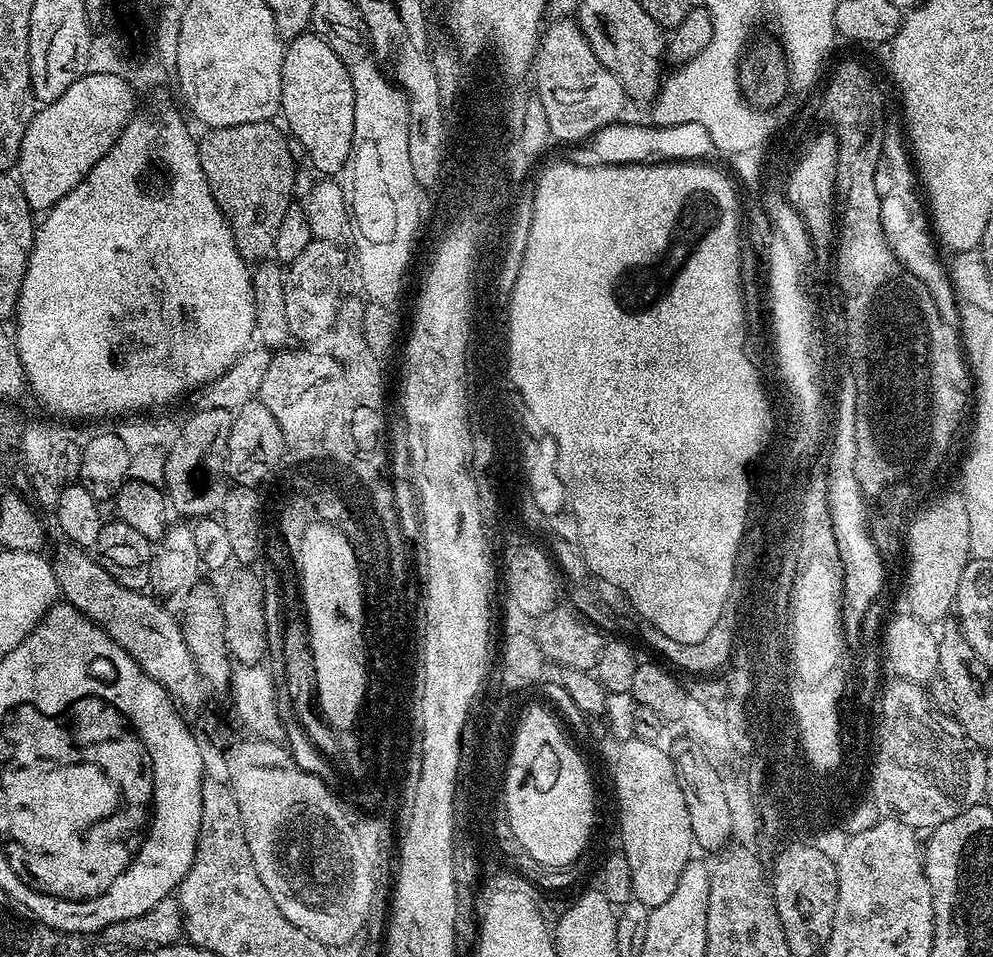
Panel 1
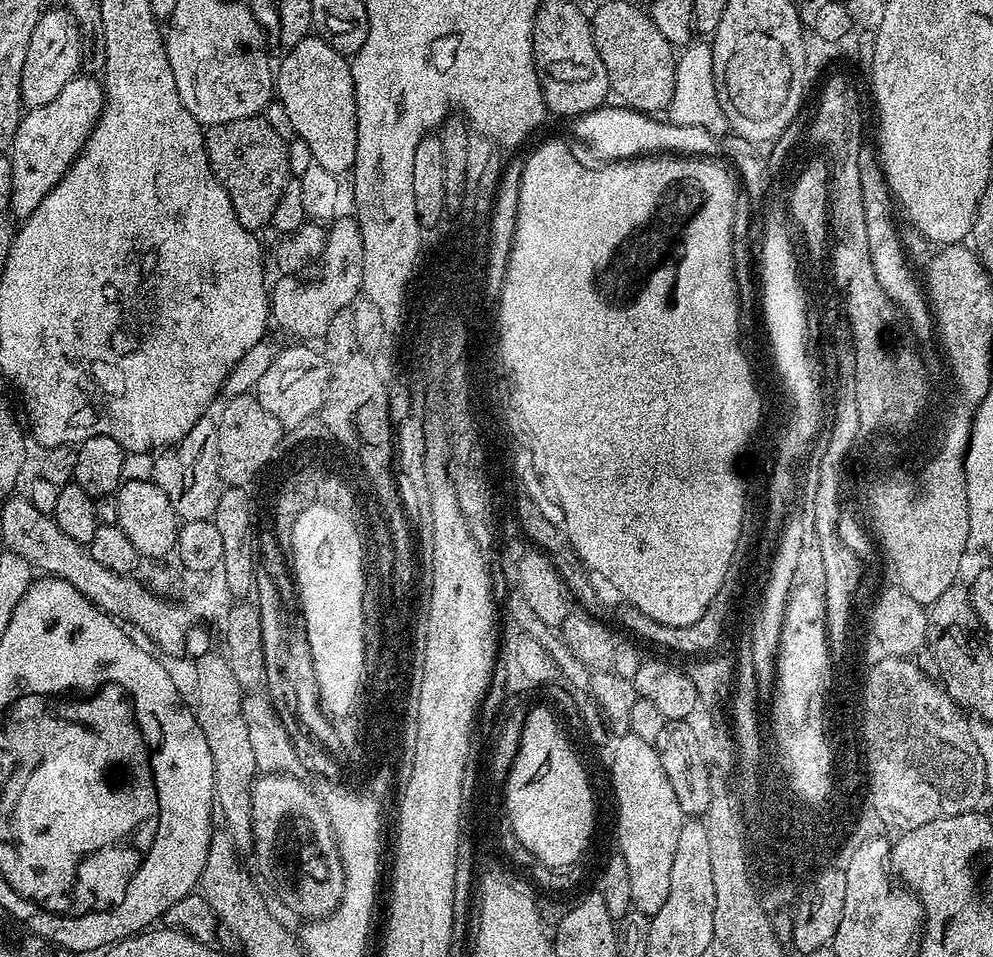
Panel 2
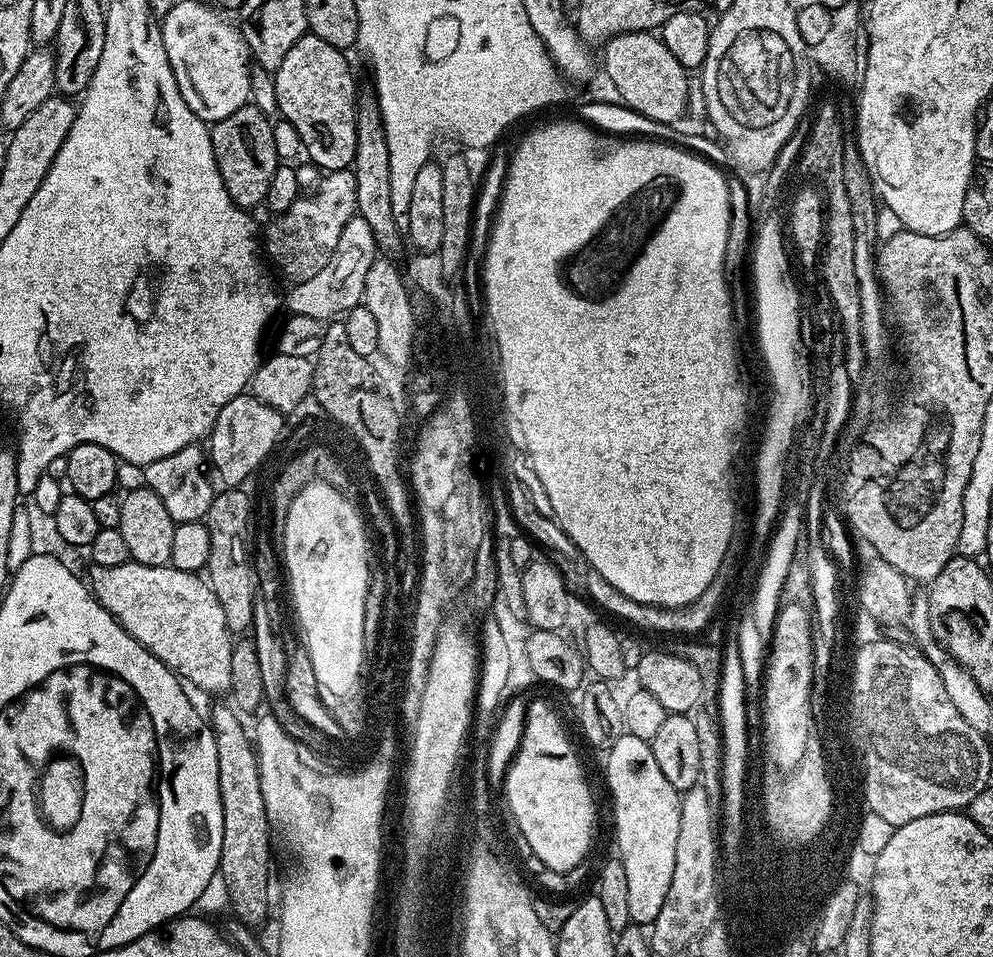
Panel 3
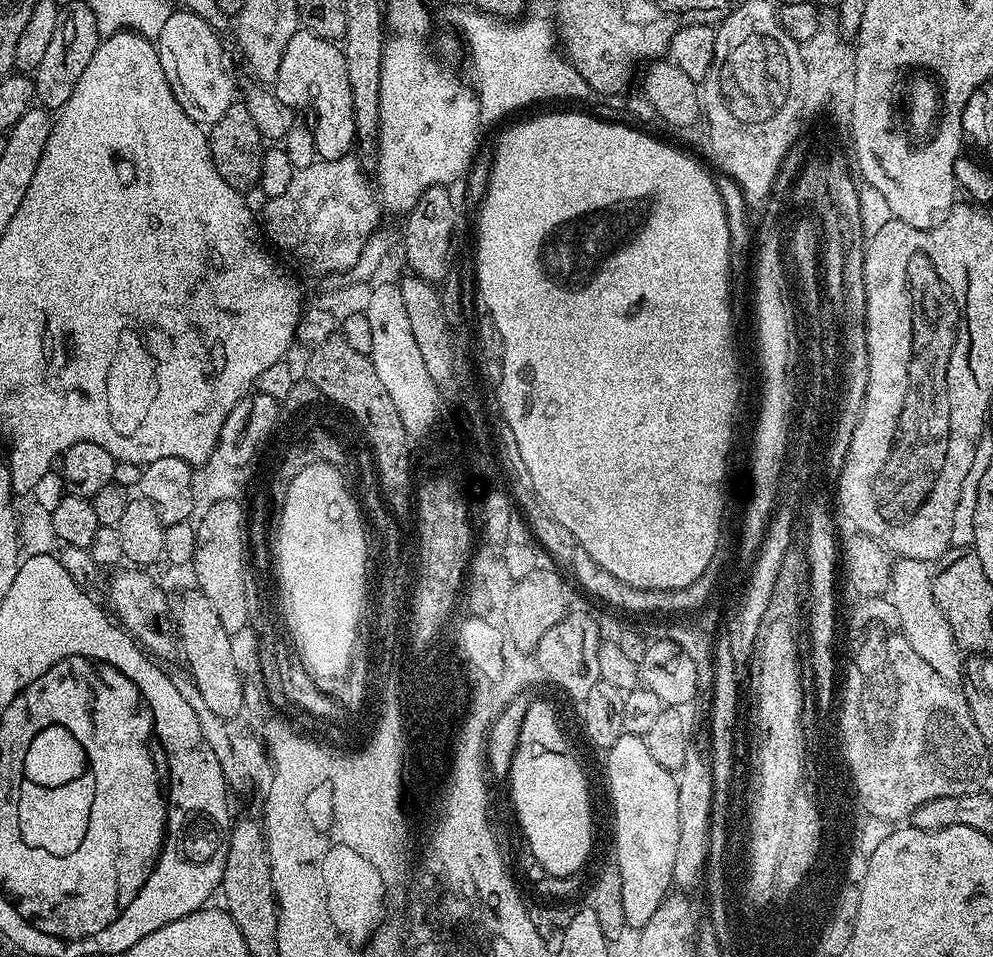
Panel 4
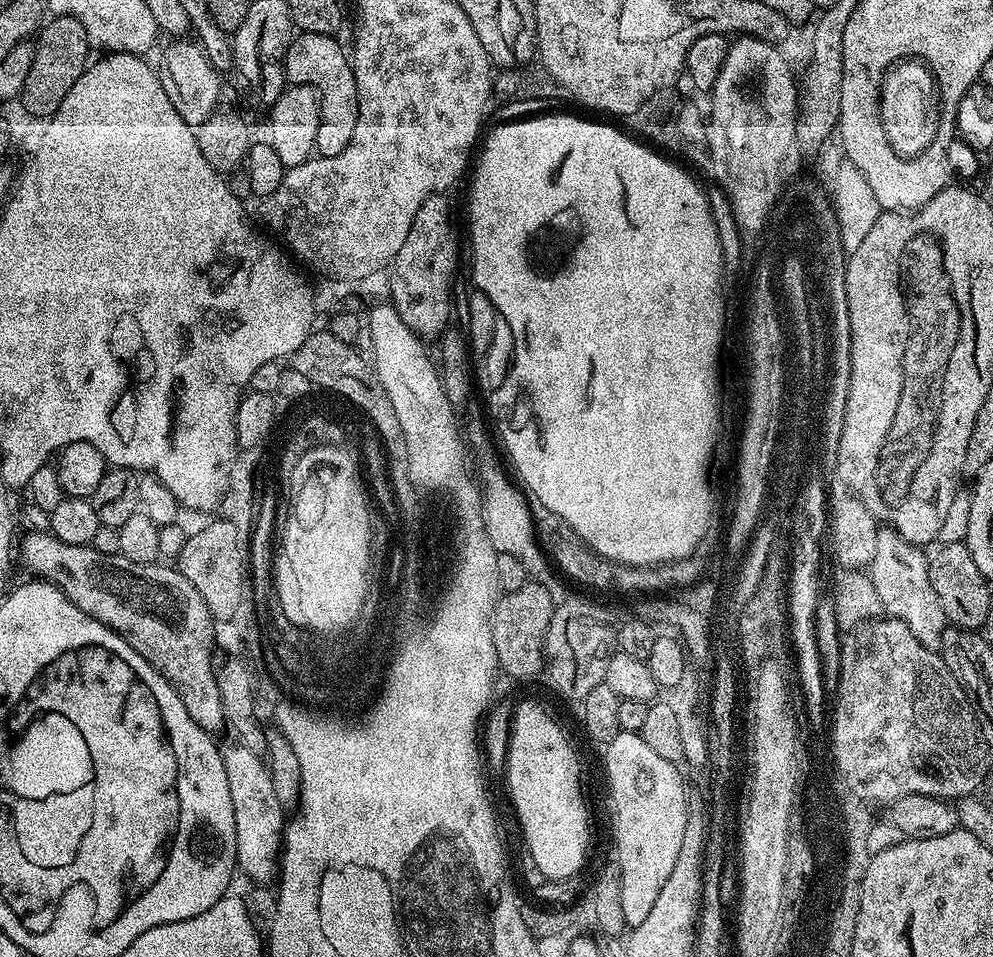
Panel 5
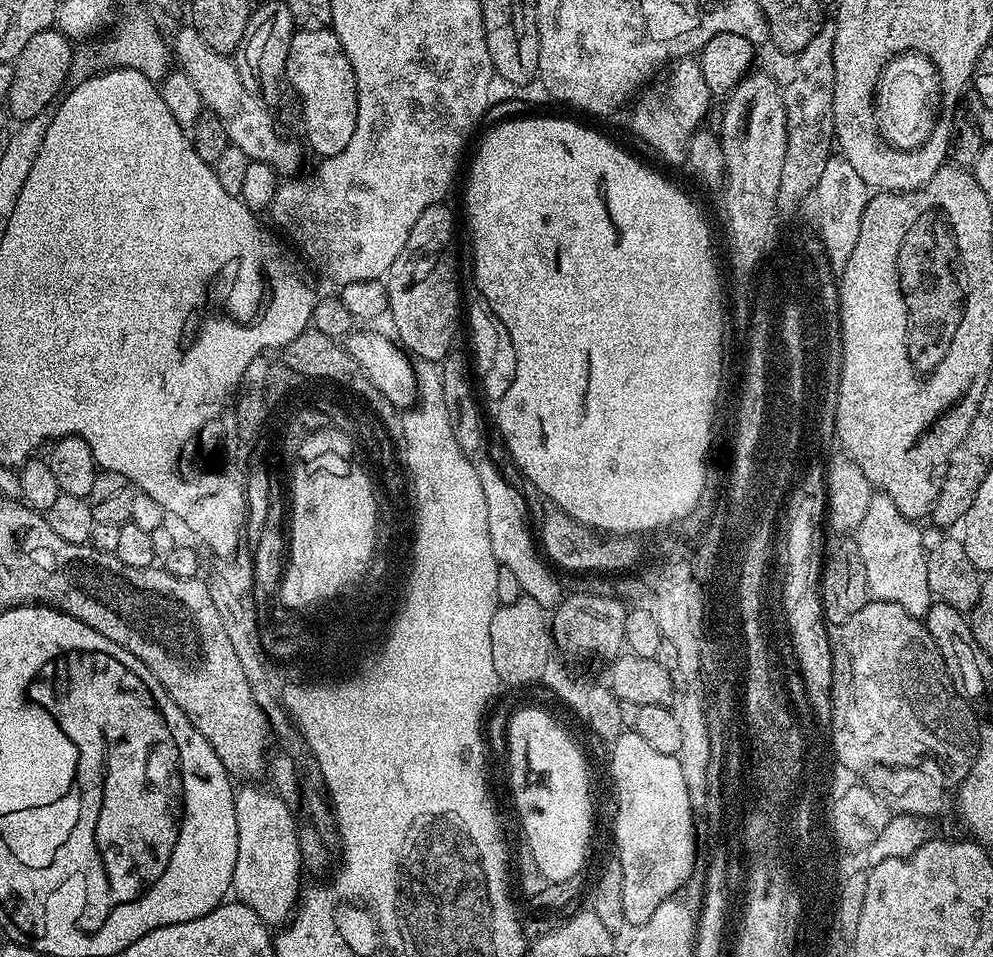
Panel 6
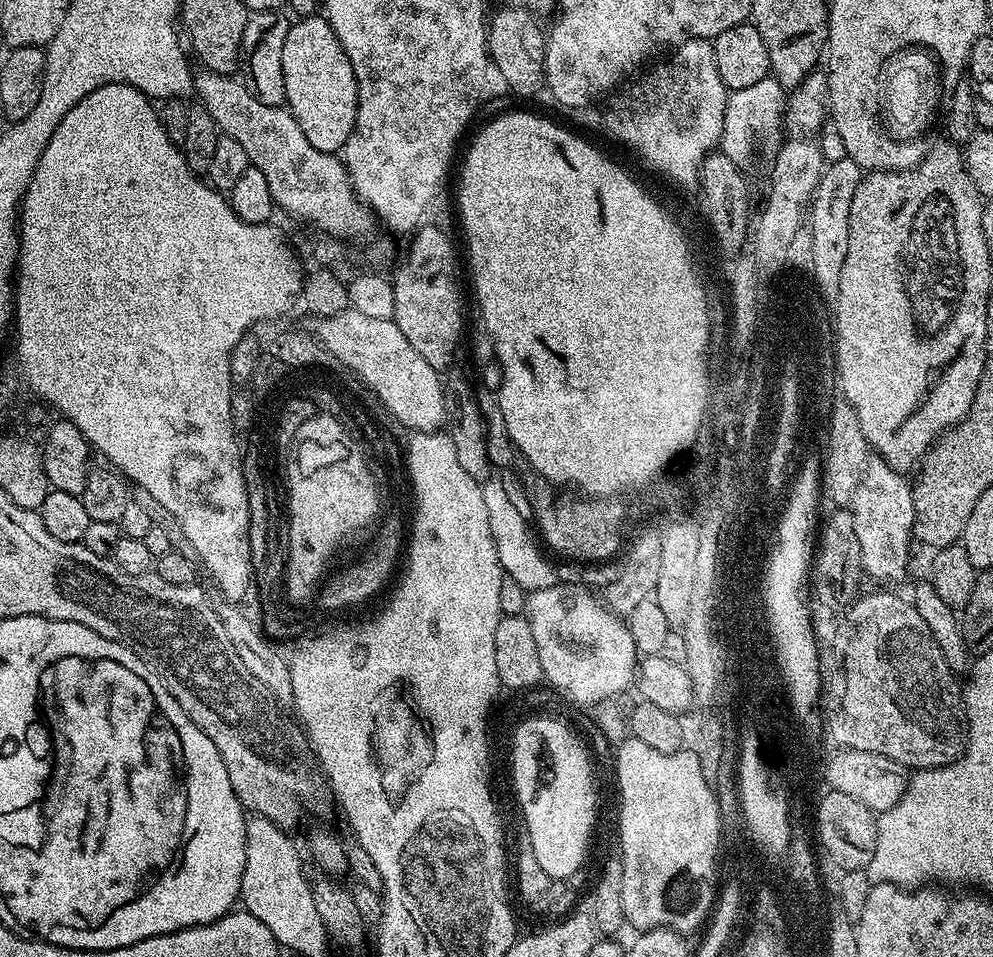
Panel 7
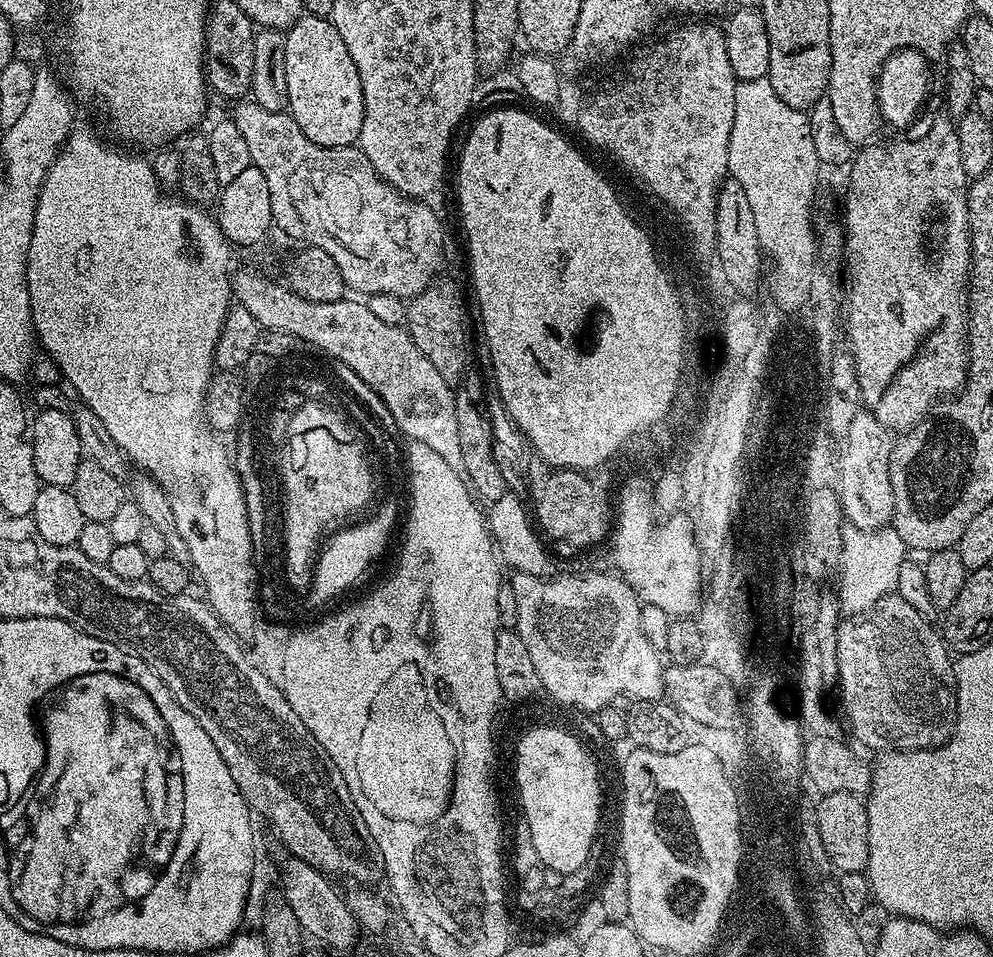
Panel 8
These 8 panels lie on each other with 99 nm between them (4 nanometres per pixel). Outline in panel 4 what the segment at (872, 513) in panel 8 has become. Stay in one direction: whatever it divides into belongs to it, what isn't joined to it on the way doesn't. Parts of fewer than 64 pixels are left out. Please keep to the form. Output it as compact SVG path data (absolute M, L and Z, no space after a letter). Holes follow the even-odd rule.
M897 559L892 566L890 599L898 610L901 623L899 635L904 636L910 647L937 674L942 674L946 682L956 684L964 675L965 657L960 643L954 638L954 630L950 630L950 622L946 622L946 614L942 614L942 610L938 610L938 602L934 602L932 573L933 569L923 560Z

